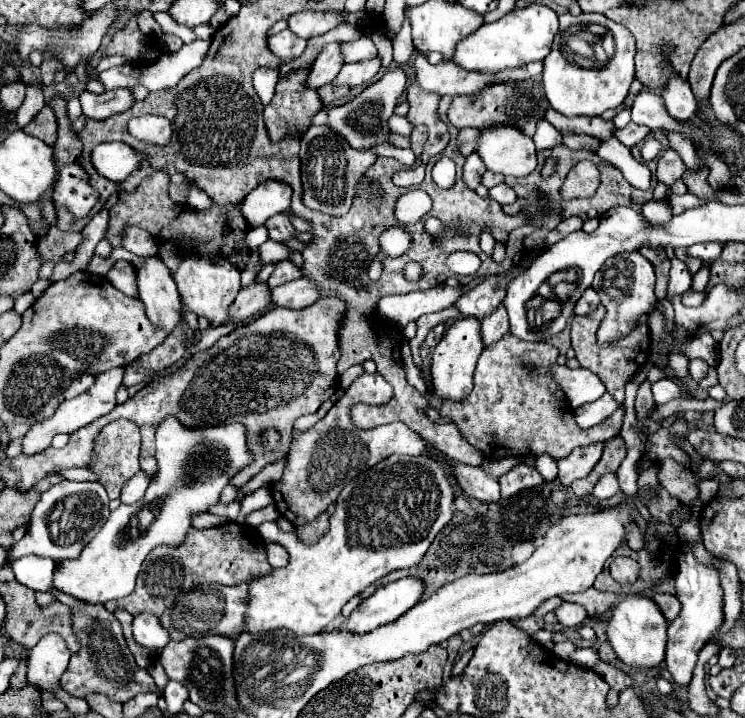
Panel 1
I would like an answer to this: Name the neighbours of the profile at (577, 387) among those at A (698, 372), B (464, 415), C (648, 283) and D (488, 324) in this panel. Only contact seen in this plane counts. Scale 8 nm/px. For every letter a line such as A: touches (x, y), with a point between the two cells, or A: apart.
A: apart
B: touches (560, 389)
C: apart
D: apart

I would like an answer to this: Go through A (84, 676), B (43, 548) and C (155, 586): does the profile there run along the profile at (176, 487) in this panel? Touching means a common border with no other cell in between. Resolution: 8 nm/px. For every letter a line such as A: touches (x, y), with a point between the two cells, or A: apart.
A: touches (91, 603)
B: touches (87, 543)
C: touches (143, 563)

